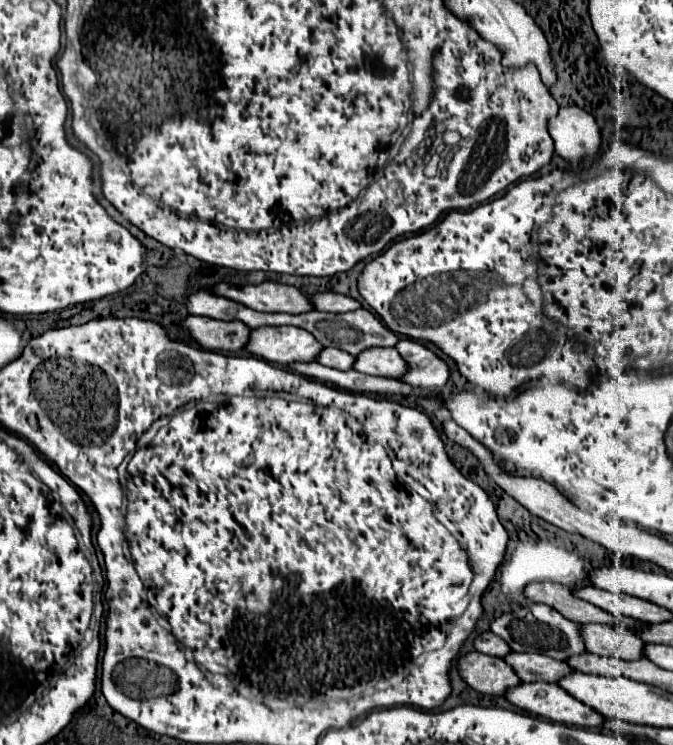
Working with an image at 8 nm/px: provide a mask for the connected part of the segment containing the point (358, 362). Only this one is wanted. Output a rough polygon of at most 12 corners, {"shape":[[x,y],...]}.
{"shape":[[368,348],[352,368],[362,374],[400,378],[408,364],[394,348]]}

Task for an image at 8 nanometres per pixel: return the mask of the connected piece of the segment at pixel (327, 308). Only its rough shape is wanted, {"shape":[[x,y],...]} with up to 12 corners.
{"shape":[[318,292],[310,304],[320,312],[350,312],[360,304],[336,292]]}

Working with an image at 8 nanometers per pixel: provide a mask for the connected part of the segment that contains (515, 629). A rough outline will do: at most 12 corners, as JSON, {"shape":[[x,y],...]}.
{"shape":[[530,604],[500,614],[490,632],[512,652],[554,660],[586,652],[578,624]]}

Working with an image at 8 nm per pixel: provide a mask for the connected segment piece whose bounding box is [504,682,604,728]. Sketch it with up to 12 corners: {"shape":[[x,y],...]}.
{"shape":[[518,684],[504,698],[552,722],[600,728],[604,716],[558,684]]}

